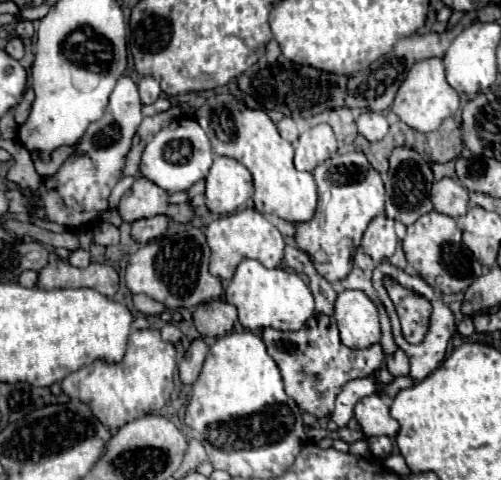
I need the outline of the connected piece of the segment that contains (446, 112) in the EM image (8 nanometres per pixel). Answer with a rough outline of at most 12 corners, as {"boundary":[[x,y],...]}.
{"boundary":[[442,59],[408,71],[392,111],[420,133],[460,107]]}

